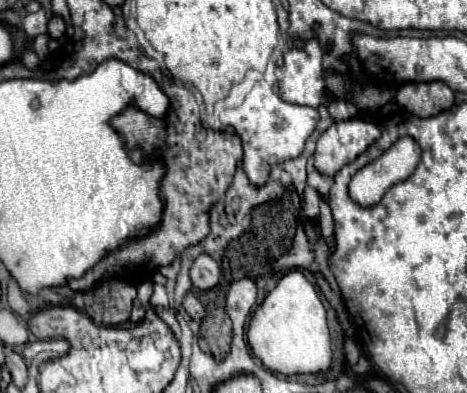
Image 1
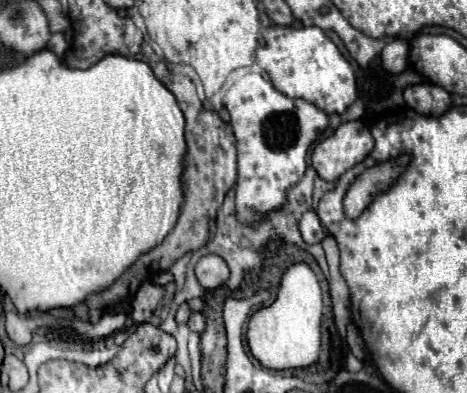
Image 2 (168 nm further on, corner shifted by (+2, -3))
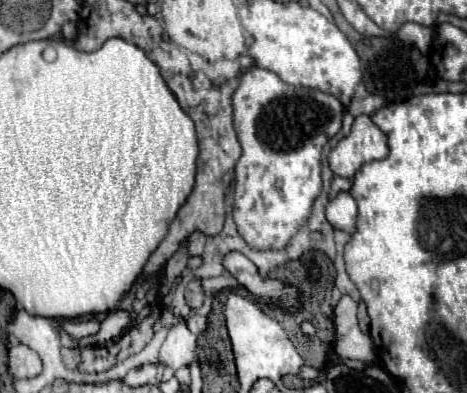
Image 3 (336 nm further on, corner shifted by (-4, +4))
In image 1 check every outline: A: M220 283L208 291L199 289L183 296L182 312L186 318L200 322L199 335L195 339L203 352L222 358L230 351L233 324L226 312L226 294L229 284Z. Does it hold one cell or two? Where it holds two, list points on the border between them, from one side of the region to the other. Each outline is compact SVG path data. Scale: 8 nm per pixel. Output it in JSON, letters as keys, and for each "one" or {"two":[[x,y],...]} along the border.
{"A":{"two":[[195,292],[194,294],[200,300],[204,309],[204,315],[200,321]]}}

